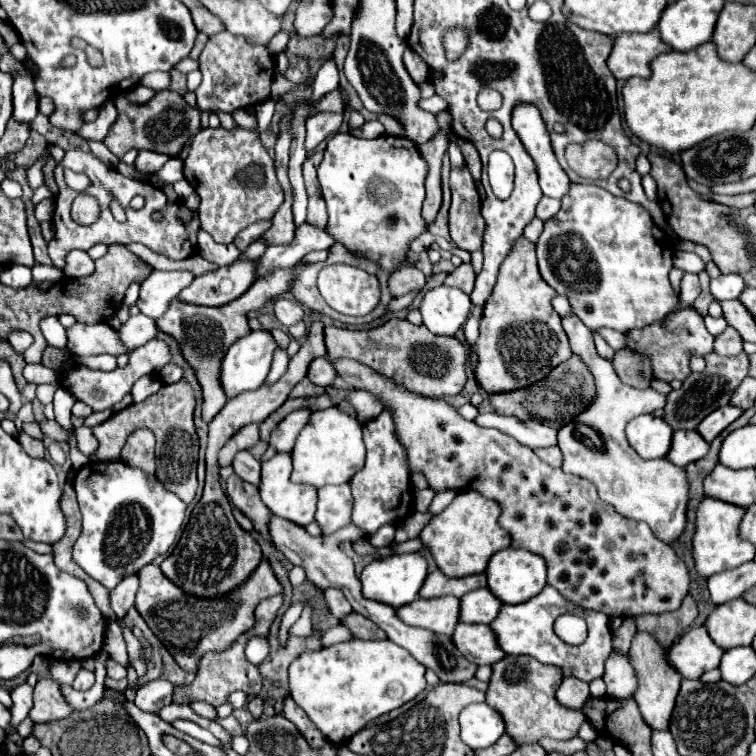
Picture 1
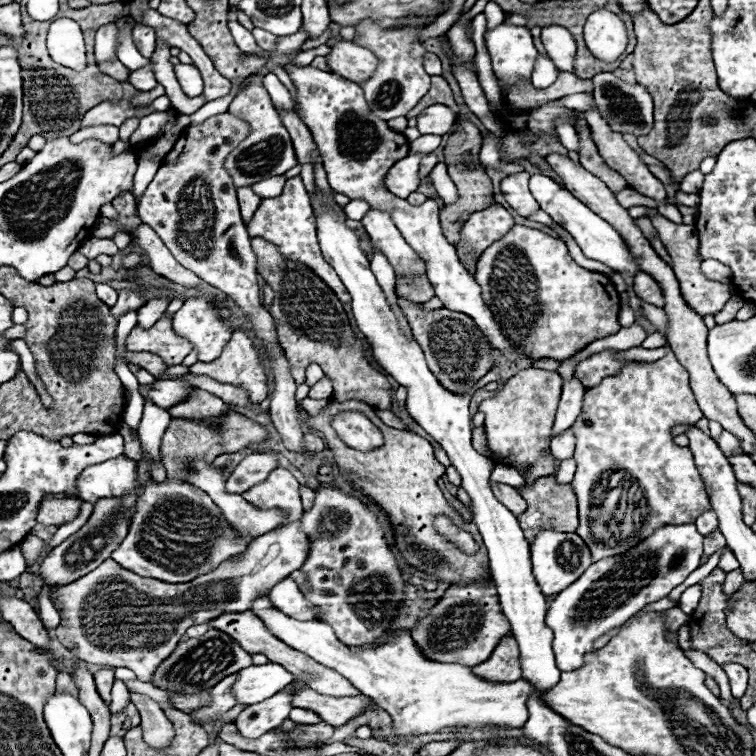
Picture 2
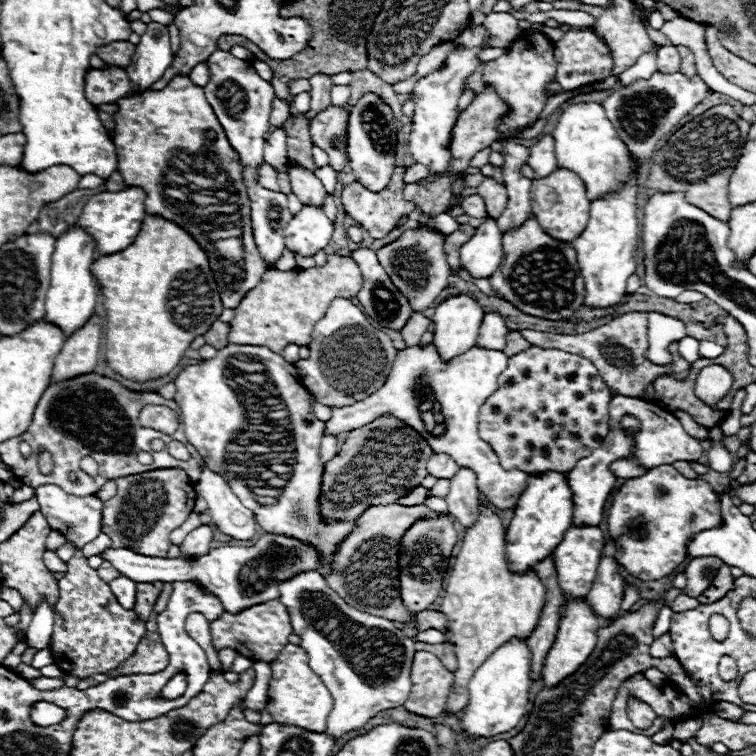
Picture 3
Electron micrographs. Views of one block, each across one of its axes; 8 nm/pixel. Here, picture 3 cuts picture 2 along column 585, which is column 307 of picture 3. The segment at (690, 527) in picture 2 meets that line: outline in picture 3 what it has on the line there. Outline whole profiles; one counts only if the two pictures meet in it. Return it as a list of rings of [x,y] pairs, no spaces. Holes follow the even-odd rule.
[[[304,572],[280,584],[280,602],[286,606],[292,630],[300,636],[300,648],[308,654],[308,666],[312,668],[328,686],[334,708],[328,716],[326,732],[334,738],[340,738],[344,732],[362,728],[374,714],[388,708],[398,708],[410,694],[410,670],[414,660],[414,640],[406,638],[390,620],[360,612],[348,606],[334,590],[328,588],[326,580],[318,572]]]

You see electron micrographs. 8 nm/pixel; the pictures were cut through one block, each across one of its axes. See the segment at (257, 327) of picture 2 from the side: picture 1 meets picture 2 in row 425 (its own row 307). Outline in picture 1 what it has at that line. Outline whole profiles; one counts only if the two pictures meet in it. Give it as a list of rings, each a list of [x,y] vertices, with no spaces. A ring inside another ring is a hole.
[[[276,298],[276,300],[274,300],[274,314],[276,314],[276,318],[280,320],[280,324],[292,326],[292,324],[296,324],[298,320],[302,320],[304,310],[302,310],[302,306],[300,306],[298,302],[294,302],[294,300]]]

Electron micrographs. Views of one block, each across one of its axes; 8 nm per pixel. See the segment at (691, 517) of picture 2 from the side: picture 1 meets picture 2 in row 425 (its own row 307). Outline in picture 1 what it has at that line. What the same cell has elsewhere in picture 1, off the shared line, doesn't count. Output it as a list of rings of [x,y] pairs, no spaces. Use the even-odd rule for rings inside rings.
[[[570,184],[560,212],[544,222],[544,230],[536,244],[536,254],[542,278],[558,294],[568,296],[576,316],[590,330],[608,326],[618,332],[628,332],[632,328],[644,328],[678,308],[680,296],[674,292],[668,280],[674,256],[674,248],[670,250],[668,244],[668,236],[658,226],[654,226],[652,216],[644,206],[626,198],[618,198],[600,186]],[[564,234],[580,236],[584,246],[590,250],[592,260],[596,260],[600,276],[596,290],[576,292],[556,276],[550,262],[552,238]]]

